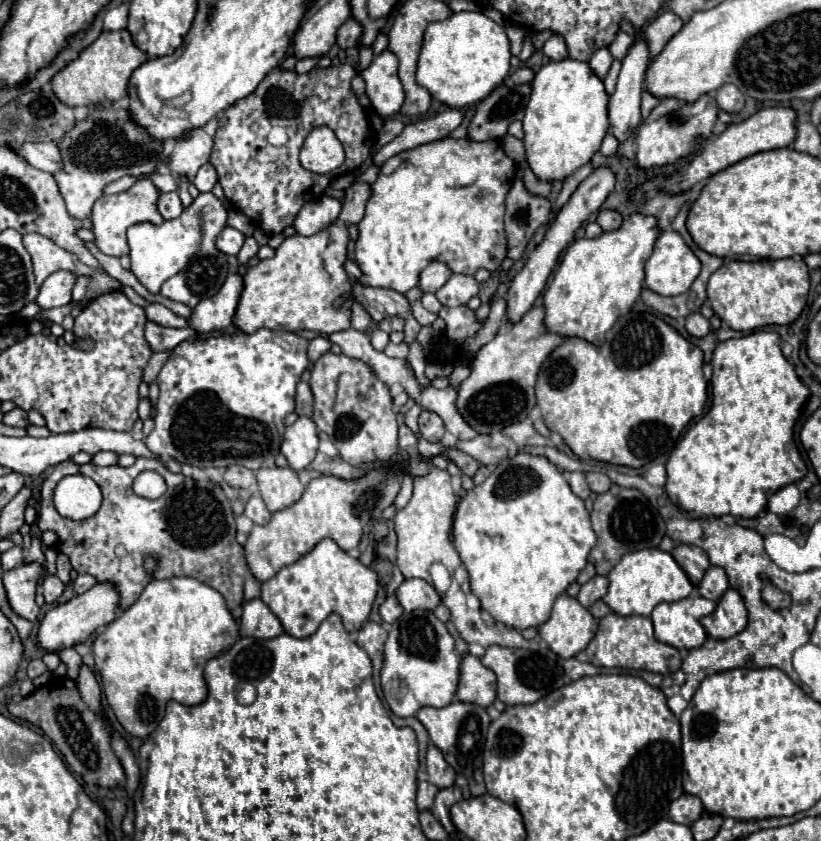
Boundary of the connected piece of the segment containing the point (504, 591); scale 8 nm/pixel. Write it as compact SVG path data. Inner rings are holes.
M517 452L513 458L503 460L485 482L473 486L473 490L459 500L453 520L453 544L461 562L469 570L471 590L481 600L481 608L497 622L519 630L531 626L537 628L547 620L555 598L561 596L585 568L595 542L597 538L585 502L571 492L561 470L545 456L533 456L527 452Z

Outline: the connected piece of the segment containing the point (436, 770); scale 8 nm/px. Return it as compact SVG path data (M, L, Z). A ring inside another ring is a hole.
M429 744L427 750L427 776L427 780L437 788L447 788L455 782L455 770L447 764L447 760L439 752L439 748L435 748L435 744Z

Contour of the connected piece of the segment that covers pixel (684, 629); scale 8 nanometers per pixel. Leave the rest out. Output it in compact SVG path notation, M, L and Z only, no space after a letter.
M699 594L687 596L679 602L661 602L651 614L655 638L679 650L699 648L707 640L707 630L703 628L701 618L713 610L715 602Z

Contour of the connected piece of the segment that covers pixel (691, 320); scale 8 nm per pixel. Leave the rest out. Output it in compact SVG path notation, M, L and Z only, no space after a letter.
M695 312L695 314L687 316L687 320L685 320L685 328L687 328L687 332L689 332L691 336L703 338L703 336L709 332L711 326L709 326L709 320L707 320L703 314Z

